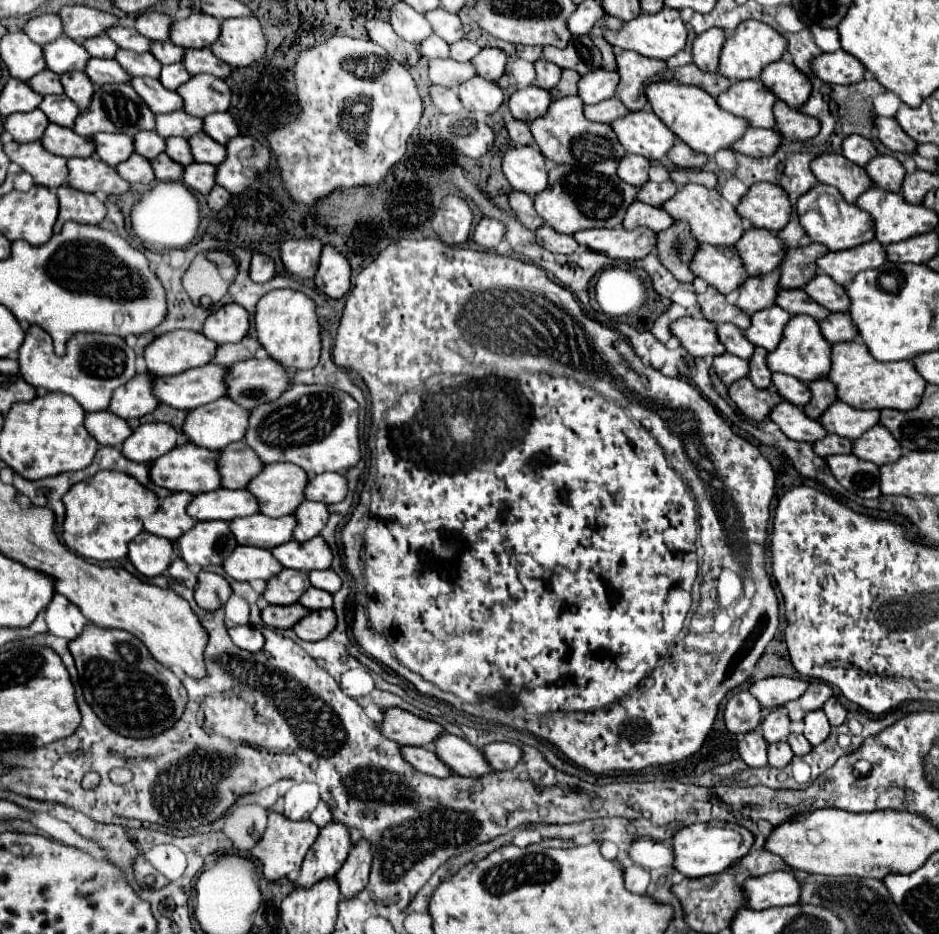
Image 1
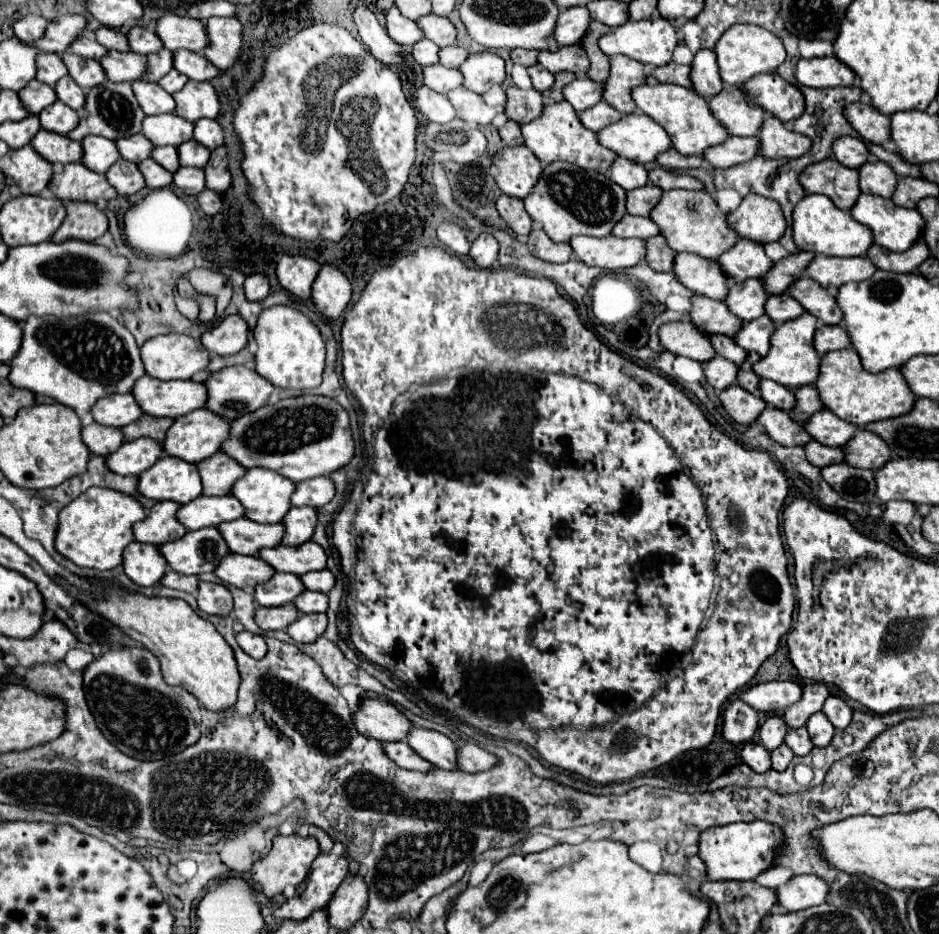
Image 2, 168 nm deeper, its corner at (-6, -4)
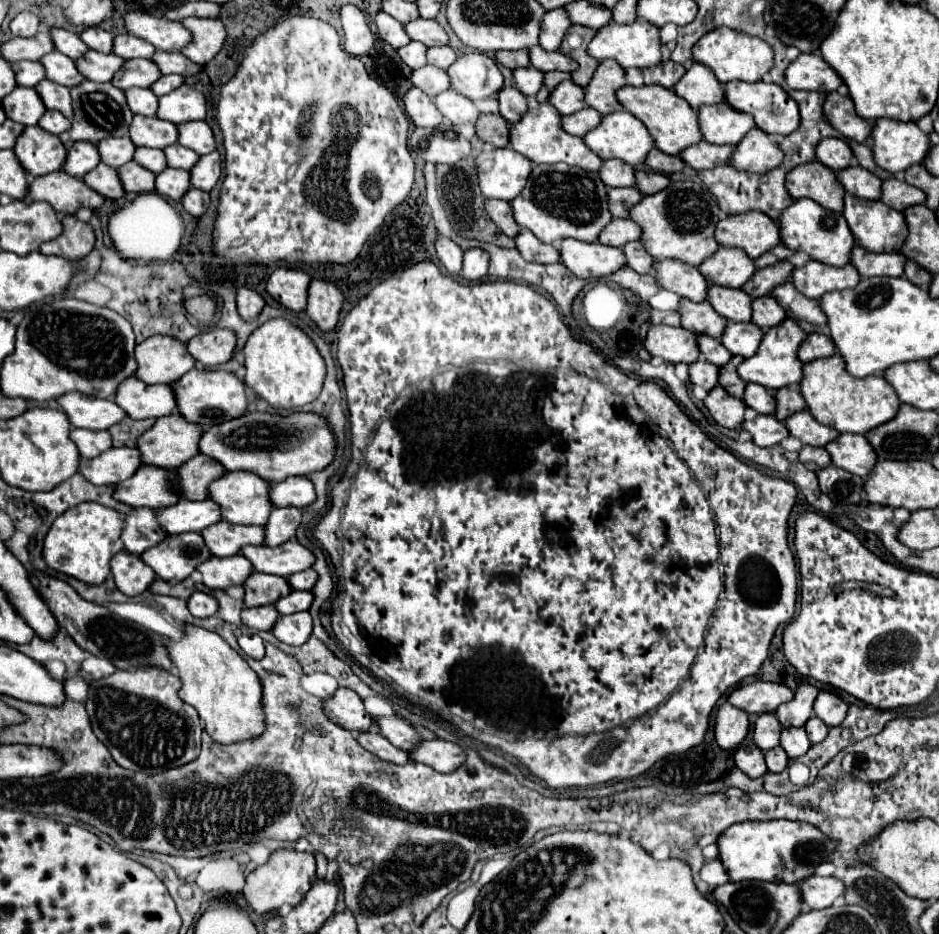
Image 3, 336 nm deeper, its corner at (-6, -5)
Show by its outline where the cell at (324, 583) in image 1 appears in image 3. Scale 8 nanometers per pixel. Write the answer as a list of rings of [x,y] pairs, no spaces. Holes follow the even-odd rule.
[[[305,569],[301,573],[293,573],[291,577],[287,577],[287,583],[291,585],[291,589],[301,589],[301,591],[311,591],[313,585],[317,583],[317,573],[313,569]]]

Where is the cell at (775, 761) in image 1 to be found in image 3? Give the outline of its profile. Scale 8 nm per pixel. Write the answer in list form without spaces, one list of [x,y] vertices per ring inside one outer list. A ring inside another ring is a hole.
[[[775,747],[775,749],[765,751],[765,763],[767,763],[767,769],[771,773],[781,773],[787,767],[789,757],[787,757],[787,753],[781,747]]]

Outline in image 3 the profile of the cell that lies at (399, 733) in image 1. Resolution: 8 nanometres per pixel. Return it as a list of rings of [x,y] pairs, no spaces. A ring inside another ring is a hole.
[[[339,687],[331,697],[327,697],[325,713],[329,713],[331,721],[337,721],[337,725],[351,733],[361,733],[373,727],[373,717],[363,711],[363,701],[351,689]]]

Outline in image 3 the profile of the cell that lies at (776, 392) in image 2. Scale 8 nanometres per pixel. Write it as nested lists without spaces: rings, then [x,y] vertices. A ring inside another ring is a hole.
[[[749,383],[745,387],[743,401],[747,407],[757,411],[759,415],[773,415],[775,413],[775,395],[773,395],[773,391],[765,389],[763,385]]]

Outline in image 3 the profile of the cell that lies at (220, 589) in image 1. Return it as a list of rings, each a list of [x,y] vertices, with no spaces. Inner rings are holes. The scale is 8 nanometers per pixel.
[[[195,591],[187,599],[187,607],[189,607],[189,613],[193,617],[211,617],[211,615],[217,613],[215,597],[209,595],[209,593],[201,593],[201,591]]]

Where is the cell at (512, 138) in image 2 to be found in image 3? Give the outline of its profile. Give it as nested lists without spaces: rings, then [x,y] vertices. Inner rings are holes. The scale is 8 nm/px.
[[[481,113],[475,123],[475,133],[483,143],[491,143],[495,147],[507,147],[509,143],[507,121],[499,113]]]

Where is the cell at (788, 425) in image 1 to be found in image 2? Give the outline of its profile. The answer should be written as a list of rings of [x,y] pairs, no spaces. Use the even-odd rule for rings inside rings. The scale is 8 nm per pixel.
[[[765,408],[763,414],[757,418],[757,422],[765,428],[765,432],[783,446],[803,446],[811,440],[807,436],[805,428],[789,418],[787,412],[781,412],[779,408]]]

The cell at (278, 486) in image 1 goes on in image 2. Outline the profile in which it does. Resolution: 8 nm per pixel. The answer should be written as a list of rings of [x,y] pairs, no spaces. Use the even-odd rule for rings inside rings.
[[[251,468],[233,486],[233,496],[245,506],[245,516],[261,524],[275,524],[285,518],[291,508],[291,496],[297,484],[269,472],[267,468]]]

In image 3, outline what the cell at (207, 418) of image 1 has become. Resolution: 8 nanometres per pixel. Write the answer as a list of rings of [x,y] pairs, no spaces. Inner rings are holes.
[[[167,415],[159,417],[151,429],[147,429],[137,439],[137,451],[141,453],[143,465],[157,465],[161,469],[177,469],[193,455],[199,453],[197,441],[201,439],[201,429],[193,423],[187,423],[181,415]]]

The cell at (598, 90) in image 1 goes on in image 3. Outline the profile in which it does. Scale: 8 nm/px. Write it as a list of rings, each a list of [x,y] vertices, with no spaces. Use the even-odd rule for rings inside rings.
[[[563,81],[553,89],[553,93],[547,99],[549,105],[553,105],[561,115],[571,115],[577,113],[585,107],[585,95],[583,87],[575,85],[573,81]]]

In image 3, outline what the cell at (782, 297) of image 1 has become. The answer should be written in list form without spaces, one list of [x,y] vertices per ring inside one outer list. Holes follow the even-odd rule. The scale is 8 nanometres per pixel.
[[[759,297],[759,299],[753,299],[753,317],[751,317],[751,323],[759,325],[761,331],[767,331],[771,327],[775,327],[777,323],[781,323],[787,315],[785,311],[777,305],[777,301],[773,297]]]

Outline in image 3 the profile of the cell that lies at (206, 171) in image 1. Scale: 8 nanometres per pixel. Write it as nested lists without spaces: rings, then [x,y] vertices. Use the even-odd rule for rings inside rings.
[[[165,169],[155,177],[155,191],[173,201],[179,201],[189,187],[189,171],[185,169]]]

